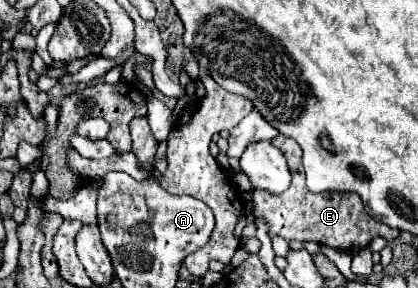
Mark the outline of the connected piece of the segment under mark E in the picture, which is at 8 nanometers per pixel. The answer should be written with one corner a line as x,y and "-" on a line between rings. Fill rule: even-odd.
282,134
274,140
274,146
280,148
288,156
288,160
294,158
294,166
290,160
292,184
286,192
274,196
272,192
266,192
266,190
254,190
254,214
268,220
270,236
278,234
288,242
290,240
298,240
298,242
312,240
312,242
318,242
324,246
334,246
334,248
342,248
348,252
358,252
360,248
366,248
370,244
370,240
376,236
384,236
388,242
392,242
400,234
400,230
388,228
386,224
368,216
360,196
354,192
348,192
348,194
346,192
324,192
324,194
310,192
306,188
306,180
304,180
300,146
-
298,158
300,158
300,166
298,166

